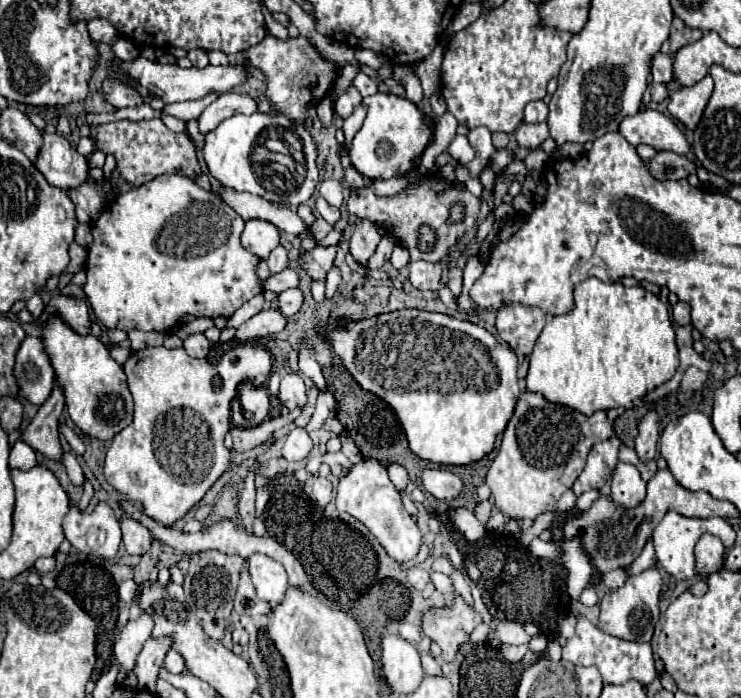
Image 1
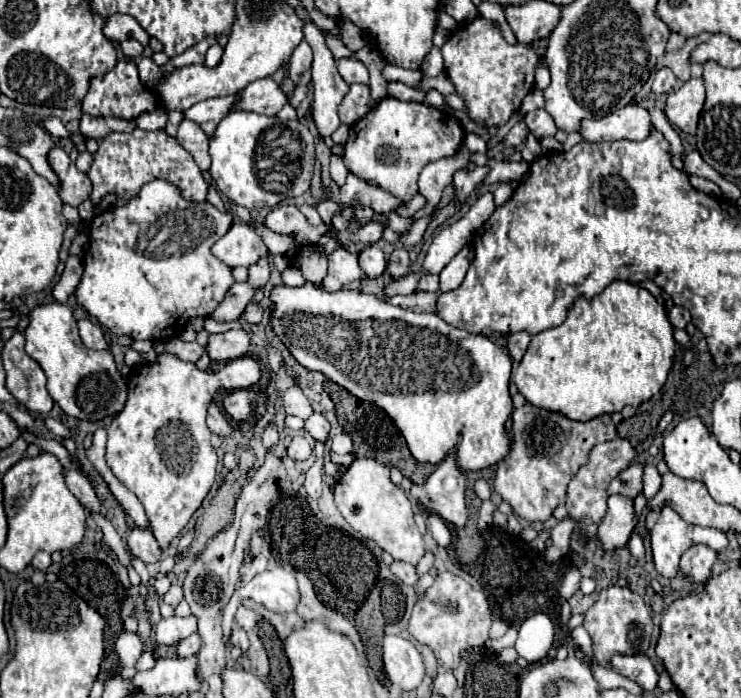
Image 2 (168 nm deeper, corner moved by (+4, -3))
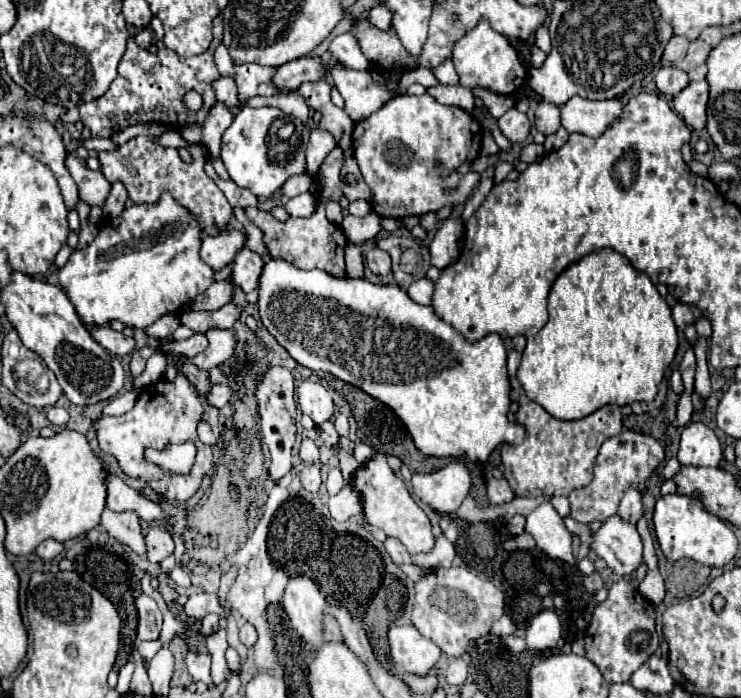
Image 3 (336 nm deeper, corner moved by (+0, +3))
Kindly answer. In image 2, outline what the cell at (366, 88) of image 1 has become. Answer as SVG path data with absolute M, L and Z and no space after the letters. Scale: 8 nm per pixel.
M340 58L338 60L338 72L340 76L348 82L348 84L356 84L356 82L362 82L362 84L368 84L368 70L366 66L356 60L356 58Z

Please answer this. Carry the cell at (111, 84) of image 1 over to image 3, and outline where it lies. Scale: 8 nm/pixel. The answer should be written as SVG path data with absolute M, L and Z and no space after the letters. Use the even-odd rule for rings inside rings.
M222 18L214 20L214 40L210 48L198 56L178 56L172 50L158 50L156 54L140 48L132 38L128 40L128 48L118 64L118 76L110 84L108 92L92 102L86 102L80 106L80 118L86 128L90 128L92 136L108 138L112 130L122 130L130 124L140 122L164 122L170 126L184 126L186 122L198 122L202 124L210 106L216 102L214 90L210 90L210 84L214 78L220 78L218 68L214 66L212 54L214 46L222 42ZM196 90L202 96L202 108L198 112L192 112L184 104L184 94Z

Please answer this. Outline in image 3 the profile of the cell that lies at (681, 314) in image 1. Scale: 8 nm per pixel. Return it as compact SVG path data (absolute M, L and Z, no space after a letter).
M676 304L676 306L672 308L672 318L674 318L678 330L684 330L688 324L694 322L692 310L690 310L690 306L686 306L686 304Z

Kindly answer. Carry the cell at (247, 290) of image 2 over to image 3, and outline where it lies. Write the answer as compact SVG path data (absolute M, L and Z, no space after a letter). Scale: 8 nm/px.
M232 280L214 282L214 286L210 286L210 290L206 290L206 294L200 294L200 296L198 296L194 302L190 302L190 306L186 306L186 308L188 308L188 310L200 310L200 312L220 310L224 304L232 302L234 290L236 290L236 284L234 284Z

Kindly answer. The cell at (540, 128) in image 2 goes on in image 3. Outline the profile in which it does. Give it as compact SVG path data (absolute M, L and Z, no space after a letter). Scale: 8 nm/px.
M540 102L536 108L536 128L542 134L554 134L560 128L560 108L548 102Z

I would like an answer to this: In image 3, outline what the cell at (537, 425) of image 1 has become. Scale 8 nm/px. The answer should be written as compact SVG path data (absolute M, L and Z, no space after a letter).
M528 402L518 408L516 420L526 428L526 438L522 444L504 444L502 446L502 464L504 464L504 478L508 480L510 488L516 492L516 496L568 496L570 490L582 488L590 482L592 478L592 468L596 464L598 450L604 440L616 436L622 432L622 416L620 416L620 406L604 406L596 412L592 412L586 418L580 420L558 420L550 416L540 404Z

